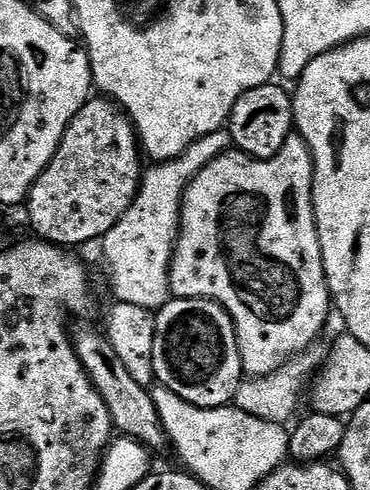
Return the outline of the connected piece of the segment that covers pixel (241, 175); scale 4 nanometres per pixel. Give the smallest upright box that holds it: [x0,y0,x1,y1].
[169,135,333,378]

